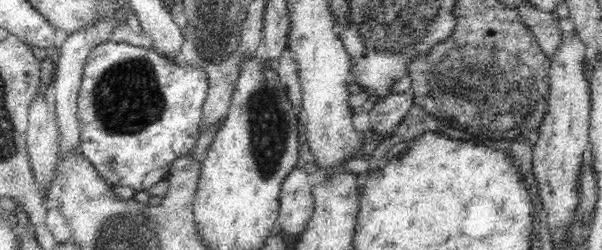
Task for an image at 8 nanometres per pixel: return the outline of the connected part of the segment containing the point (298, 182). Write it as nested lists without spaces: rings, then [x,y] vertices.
[[[294,168],[283,180],[279,195],[277,230],[282,234],[300,234],[314,212],[313,175],[308,169]]]

